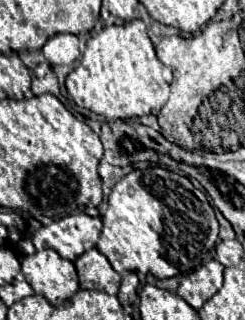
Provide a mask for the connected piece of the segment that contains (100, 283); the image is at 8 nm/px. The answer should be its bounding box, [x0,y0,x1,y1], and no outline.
[75,249,121,295]

